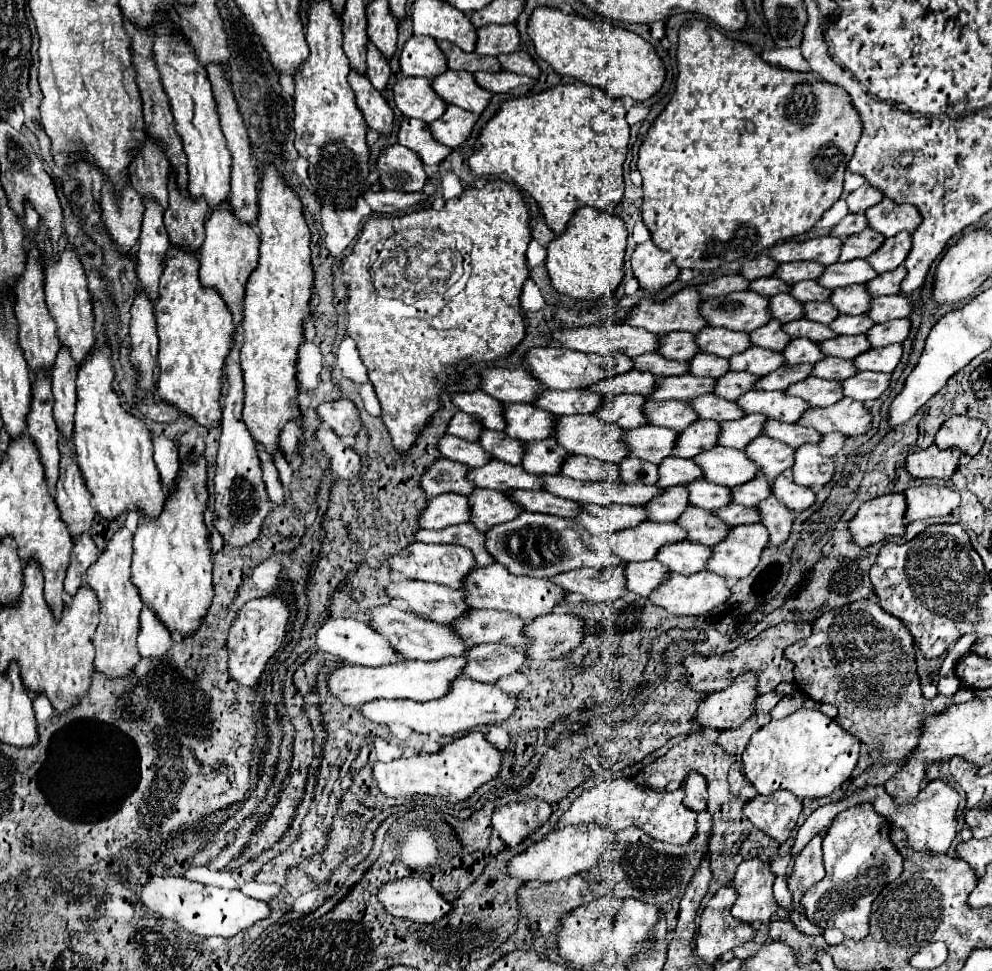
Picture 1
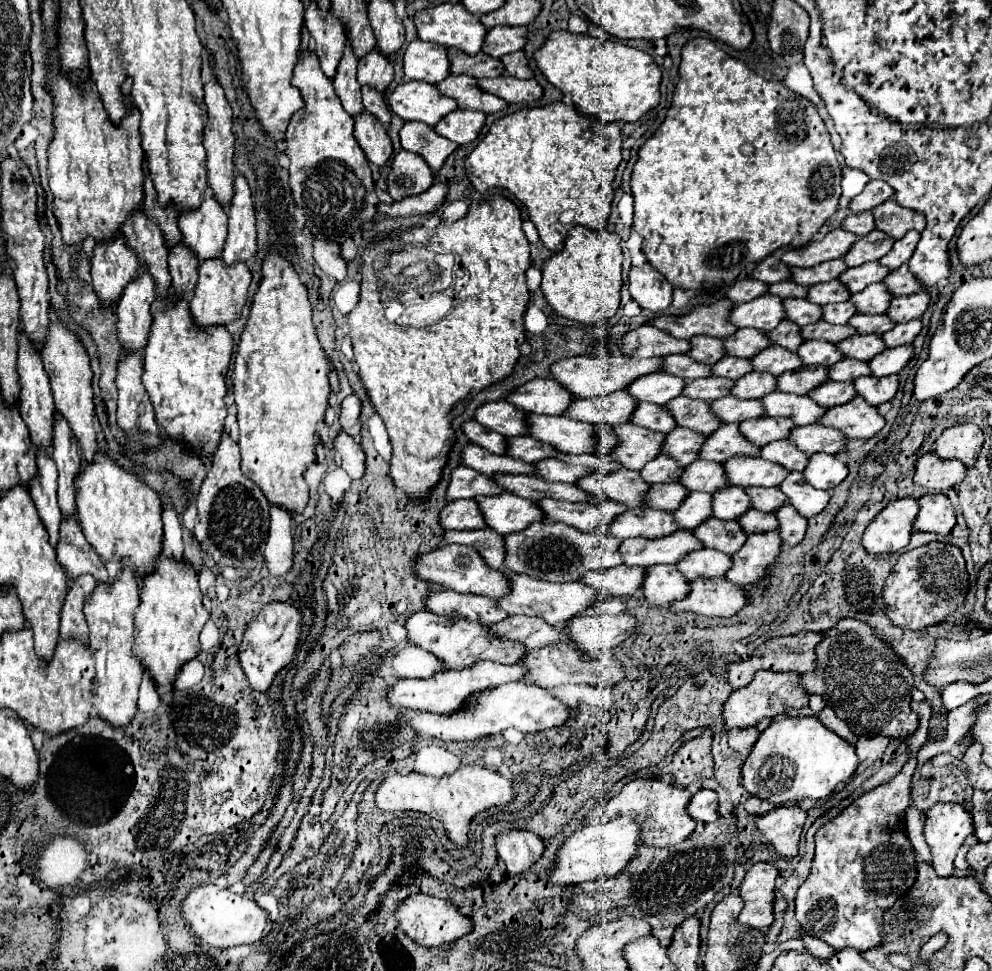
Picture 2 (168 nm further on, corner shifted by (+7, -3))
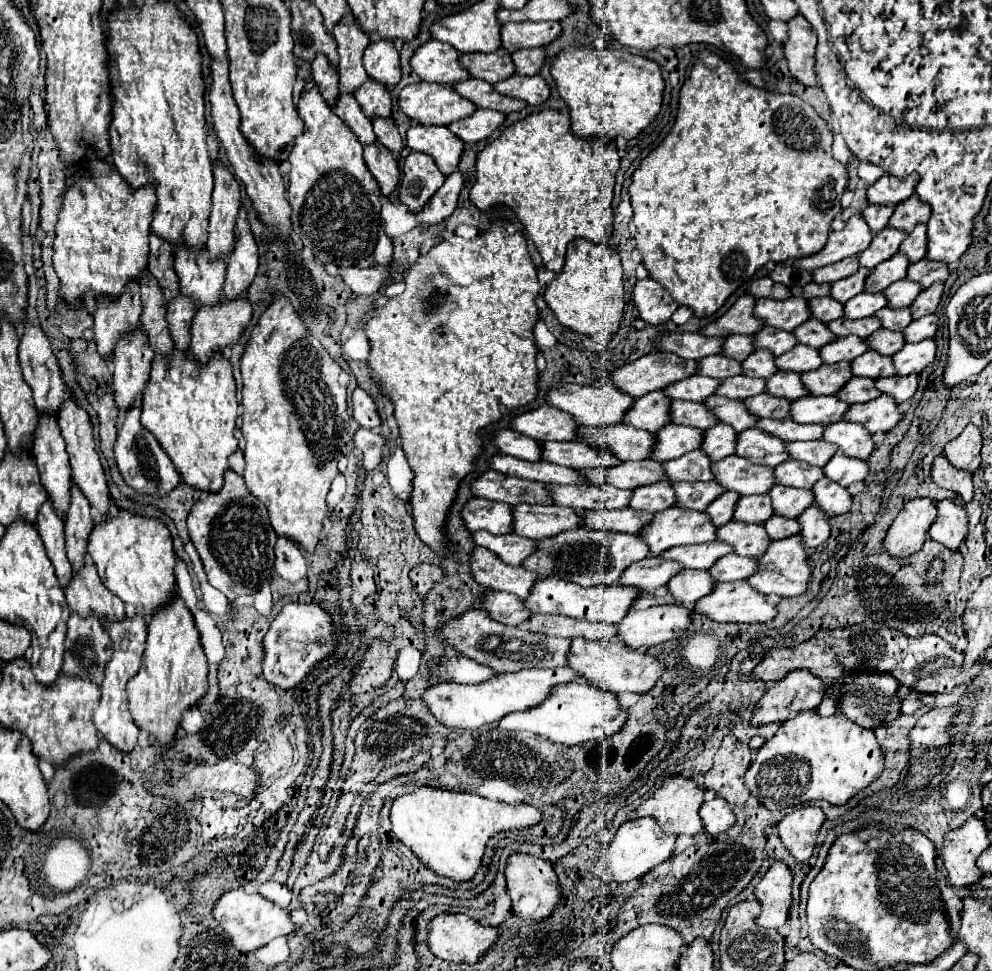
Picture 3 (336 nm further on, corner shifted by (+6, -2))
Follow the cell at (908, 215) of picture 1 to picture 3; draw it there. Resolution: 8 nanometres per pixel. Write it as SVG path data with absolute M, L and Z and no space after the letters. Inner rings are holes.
M911 195L909 199L905 199L903 203L899 203L895 207L889 227L911 233L915 229L915 225L927 223L929 217L931 217L931 207L927 203L923 203L917 195Z

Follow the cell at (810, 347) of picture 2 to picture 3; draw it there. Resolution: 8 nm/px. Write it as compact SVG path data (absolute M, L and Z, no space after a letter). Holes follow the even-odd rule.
M847 335L847 337L839 337L833 343L825 345L819 349L821 357L825 363L839 363L839 361L853 361L855 357L863 355L865 351L869 351L869 345L865 339L855 337L855 335Z

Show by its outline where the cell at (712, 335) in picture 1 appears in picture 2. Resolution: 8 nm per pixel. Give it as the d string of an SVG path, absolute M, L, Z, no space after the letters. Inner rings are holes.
M740 328L732 336L724 338L724 348L728 356L740 356L740 358L752 358L762 348L770 346L770 340L764 332L756 328Z

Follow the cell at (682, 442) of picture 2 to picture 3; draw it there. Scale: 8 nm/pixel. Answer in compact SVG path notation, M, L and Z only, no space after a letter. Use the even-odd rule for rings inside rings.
M717 423L715 427L705 431L701 449L713 461L721 461L721 459L735 453L735 443L737 443L737 433L733 431L733 427L725 425L725 423Z

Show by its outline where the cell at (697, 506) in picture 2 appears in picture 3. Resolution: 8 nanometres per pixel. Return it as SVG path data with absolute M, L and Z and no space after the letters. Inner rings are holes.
M727 491L725 495L715 499L707 507L707 513L709 513L709 517L713 519L713 523L717 527L721 527L721 525L725 525L725 523L729 523L733 519L733 511L735 511L737 499L739 499L739 495L735 495L735 491Z

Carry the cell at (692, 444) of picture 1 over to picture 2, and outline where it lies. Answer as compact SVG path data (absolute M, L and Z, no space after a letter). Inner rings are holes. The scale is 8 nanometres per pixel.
M722 424L716 432L708 434L702 448L700 460L714 460L724 462L730 456L744 454L744 456L758 456L760 448L750 444L738 430L738 424Z

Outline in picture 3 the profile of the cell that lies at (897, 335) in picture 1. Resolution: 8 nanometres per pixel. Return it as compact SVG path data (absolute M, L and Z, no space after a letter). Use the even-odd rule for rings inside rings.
M925 315L921 319L915 319L905 331L905 341L907 343L919 343L923 339L929 339L929 337L935 337L937 333L937 315Z

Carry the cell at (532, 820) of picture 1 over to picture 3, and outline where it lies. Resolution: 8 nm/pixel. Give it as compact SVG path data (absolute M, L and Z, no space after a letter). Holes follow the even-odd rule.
M511 855L509 865L505 869L505 877L507 877L507 889L513 901L513 913L517 913L521 919L525 921L541 921L547 919L559 905L563 899L563 891L559 887L557 875L551 867L551 863L539 859L539 857L531 857L531 855Z

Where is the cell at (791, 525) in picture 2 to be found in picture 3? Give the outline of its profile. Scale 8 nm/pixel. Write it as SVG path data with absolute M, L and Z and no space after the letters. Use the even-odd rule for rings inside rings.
M811 505L807 511L799 515L801 535L807 549L815 549L831 537L831 523L825 511L819 511L817 505Z

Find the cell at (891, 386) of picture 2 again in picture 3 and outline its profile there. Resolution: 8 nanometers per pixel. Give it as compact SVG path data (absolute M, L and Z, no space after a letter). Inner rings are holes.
M913 373L913 375L907 375L907 377L885 377L885 379L877 379L877 389L895 397L897 403L903 403L903 401L909 401L915 391L917 391L917 381L919 377Z

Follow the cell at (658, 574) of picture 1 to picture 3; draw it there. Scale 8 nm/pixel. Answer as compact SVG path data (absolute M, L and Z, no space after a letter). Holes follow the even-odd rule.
M685 569L677 573L669 581L669 591L675 597L675 601L685 605L695 605L697 599L709 595L715 587L715 579L709 575L709 571L697 571L697 569Z

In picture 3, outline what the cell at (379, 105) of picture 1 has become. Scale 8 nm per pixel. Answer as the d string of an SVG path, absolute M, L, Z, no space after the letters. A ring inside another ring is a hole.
M373 143L369 147L363 147L363 159L367 163L367 169L373 173L375 181L379 183L381 195L389 197L395 187L399 185L399 165L391 151L387 151L383 145Z

